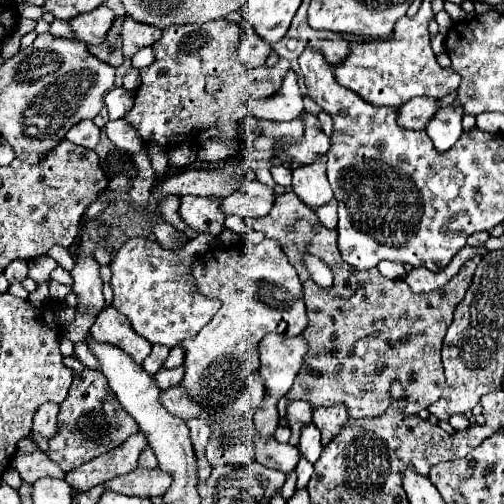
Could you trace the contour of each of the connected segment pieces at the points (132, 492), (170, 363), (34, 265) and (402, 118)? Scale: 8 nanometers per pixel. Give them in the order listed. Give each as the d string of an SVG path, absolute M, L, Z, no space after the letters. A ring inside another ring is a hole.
M136 468L126 476L116 476L108 480L106 490L114 490L126 496L140 496L140 498L154 498L162 496L170 486L170 474L162 474L162 470L154 468Z
M174 346L170 350L166 362L164 362L164 368L178 368L182 362L184 362L184 350L182 350L182 346Z
M47 255L39 256L28 262L27 276L33 279L37 284L48 282L50 273L56 268L56 262L50 260Z
M412 98L406 106L400 108L398 124L408 130L424 130L428 122L438 114L440 104L434 98Z

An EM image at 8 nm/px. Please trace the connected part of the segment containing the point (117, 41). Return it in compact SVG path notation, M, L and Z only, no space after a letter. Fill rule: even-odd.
M116 16L114 26L110 28L106 40L102 44L98 44L98 46L88 46L90 54L94 54L96 58L100 58L102 62L106 62L110 66L122 66L124 56L122 56L122 36L120 36L120 30L122 30L124 20L126 20L126 16Z

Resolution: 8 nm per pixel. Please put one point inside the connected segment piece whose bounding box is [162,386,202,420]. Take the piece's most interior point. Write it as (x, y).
(176, 400)

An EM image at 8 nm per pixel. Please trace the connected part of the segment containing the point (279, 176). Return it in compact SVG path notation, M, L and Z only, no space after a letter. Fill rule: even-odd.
M278 164L278 166L272 166L270 168L270 172L272 172L272 176L274 176L274 182L276 184L280 184L280 186L290 186L290 182L292 182L292 172L286 168L286 166L282 166L282 164Z

